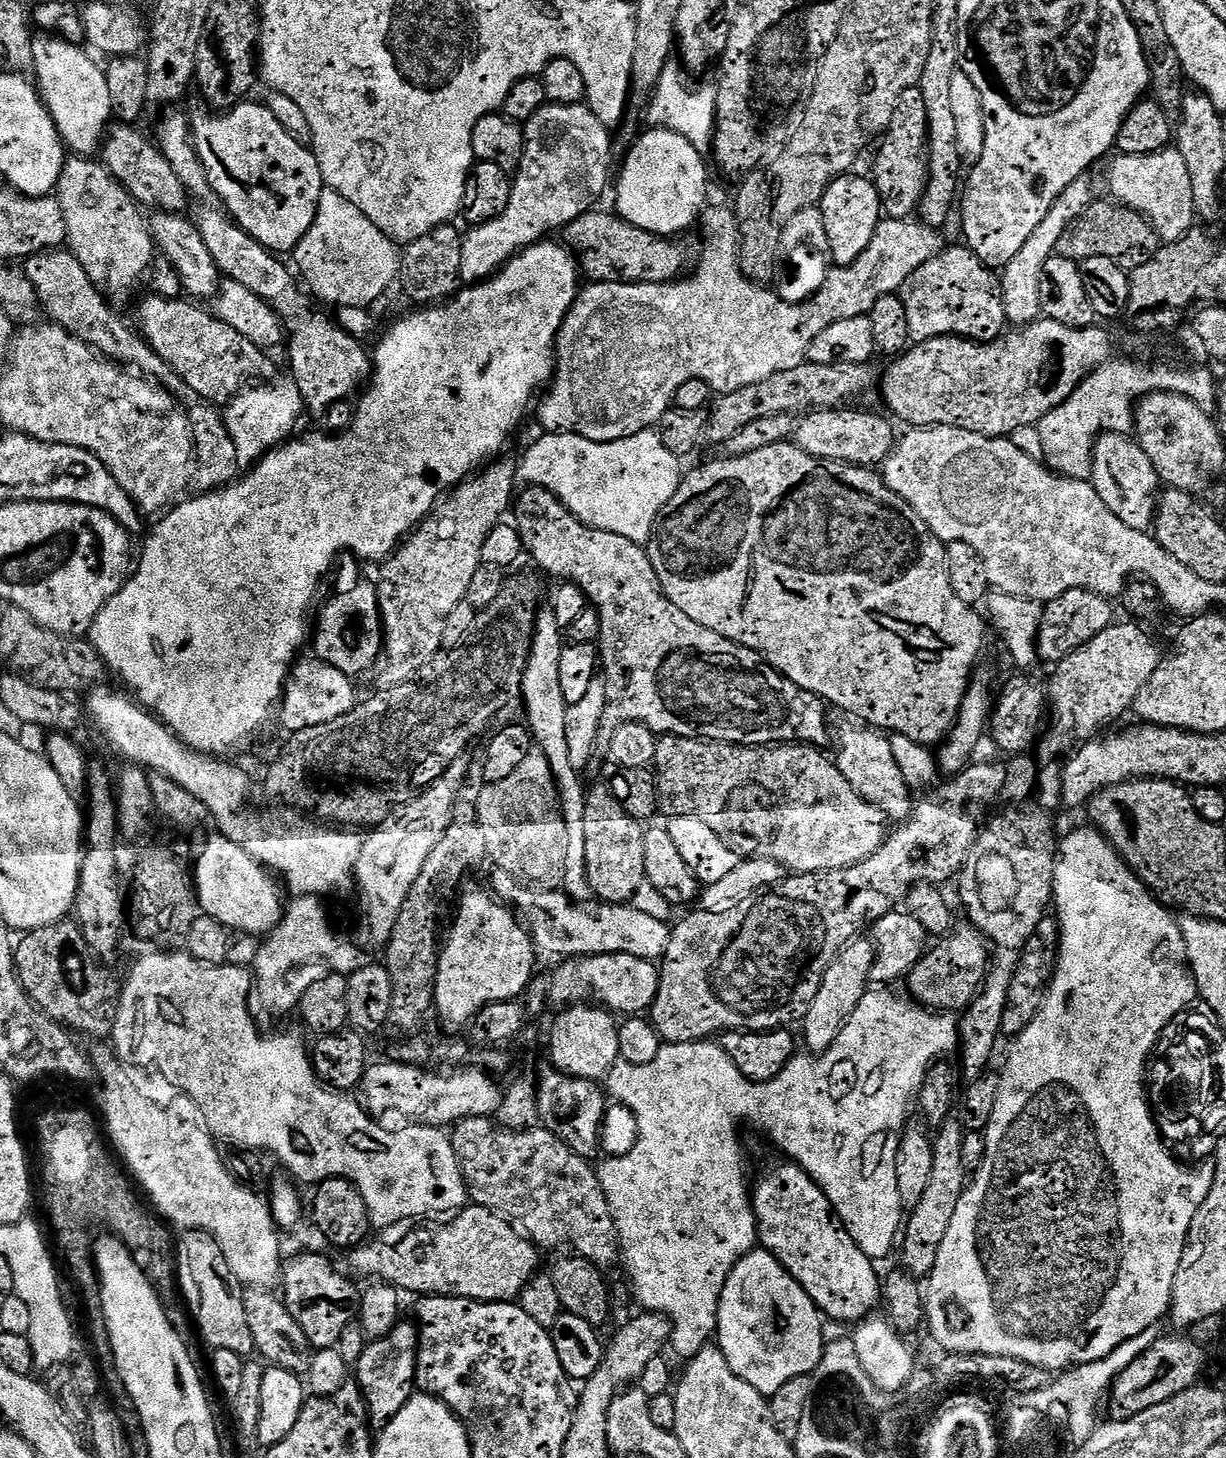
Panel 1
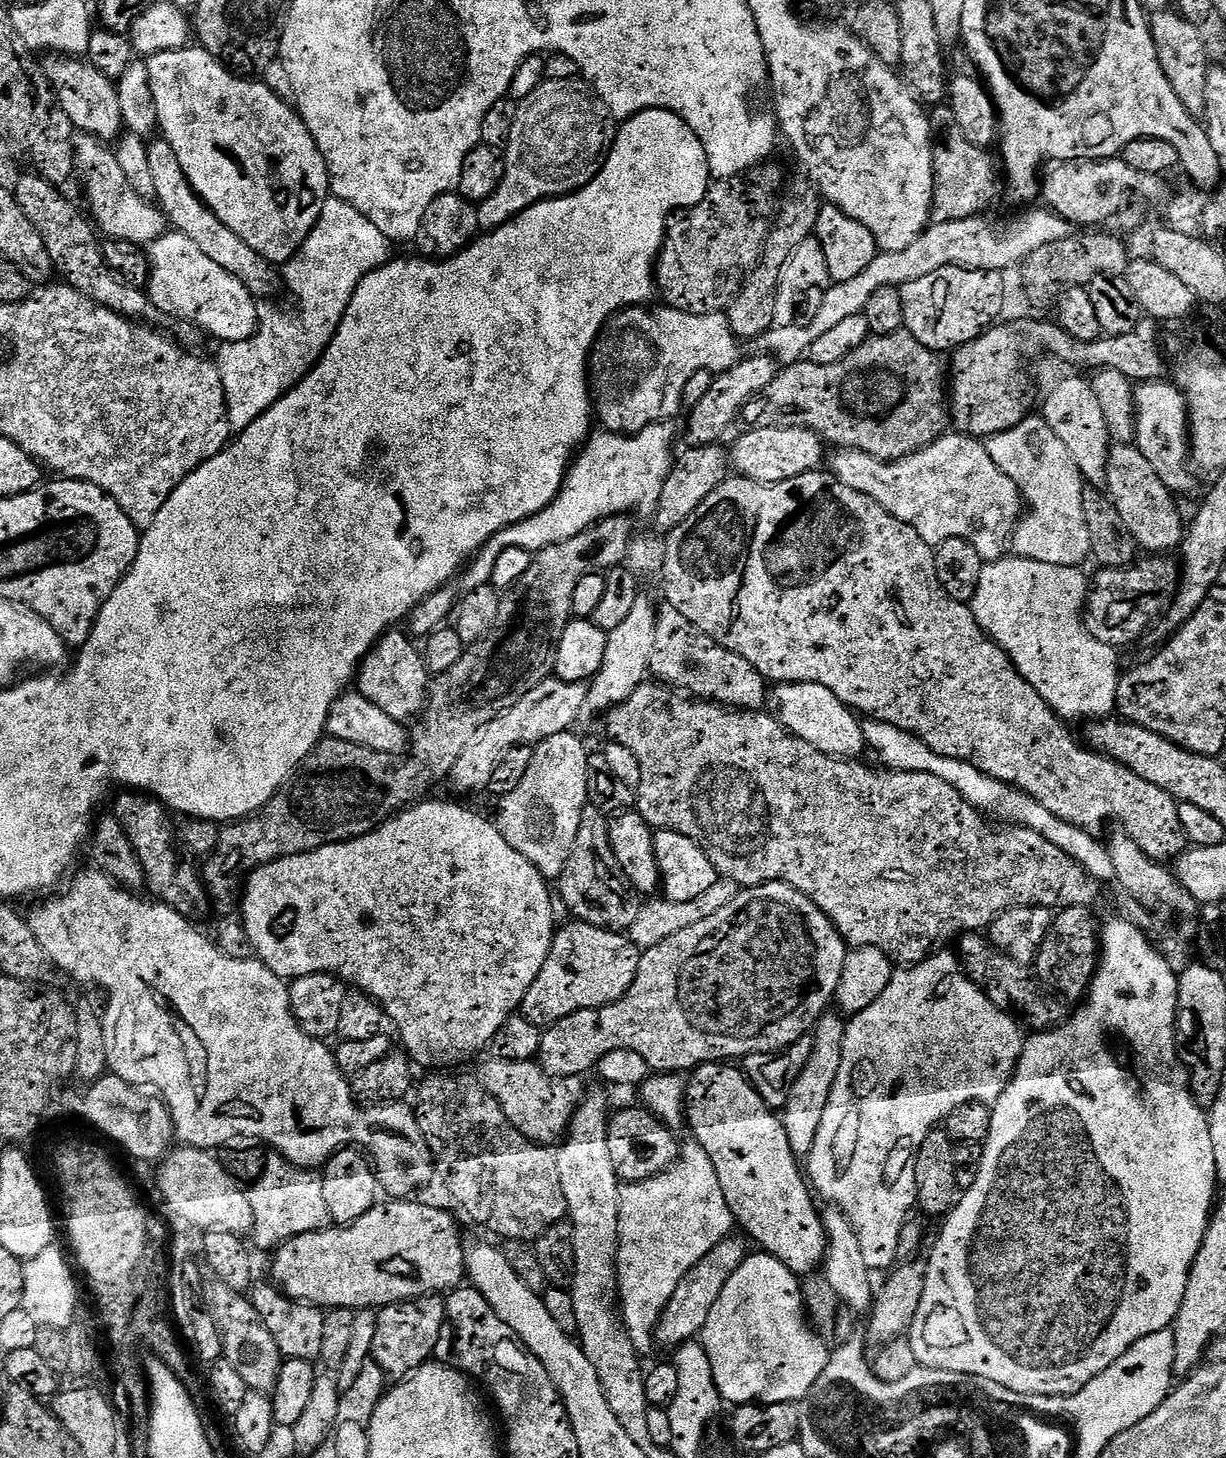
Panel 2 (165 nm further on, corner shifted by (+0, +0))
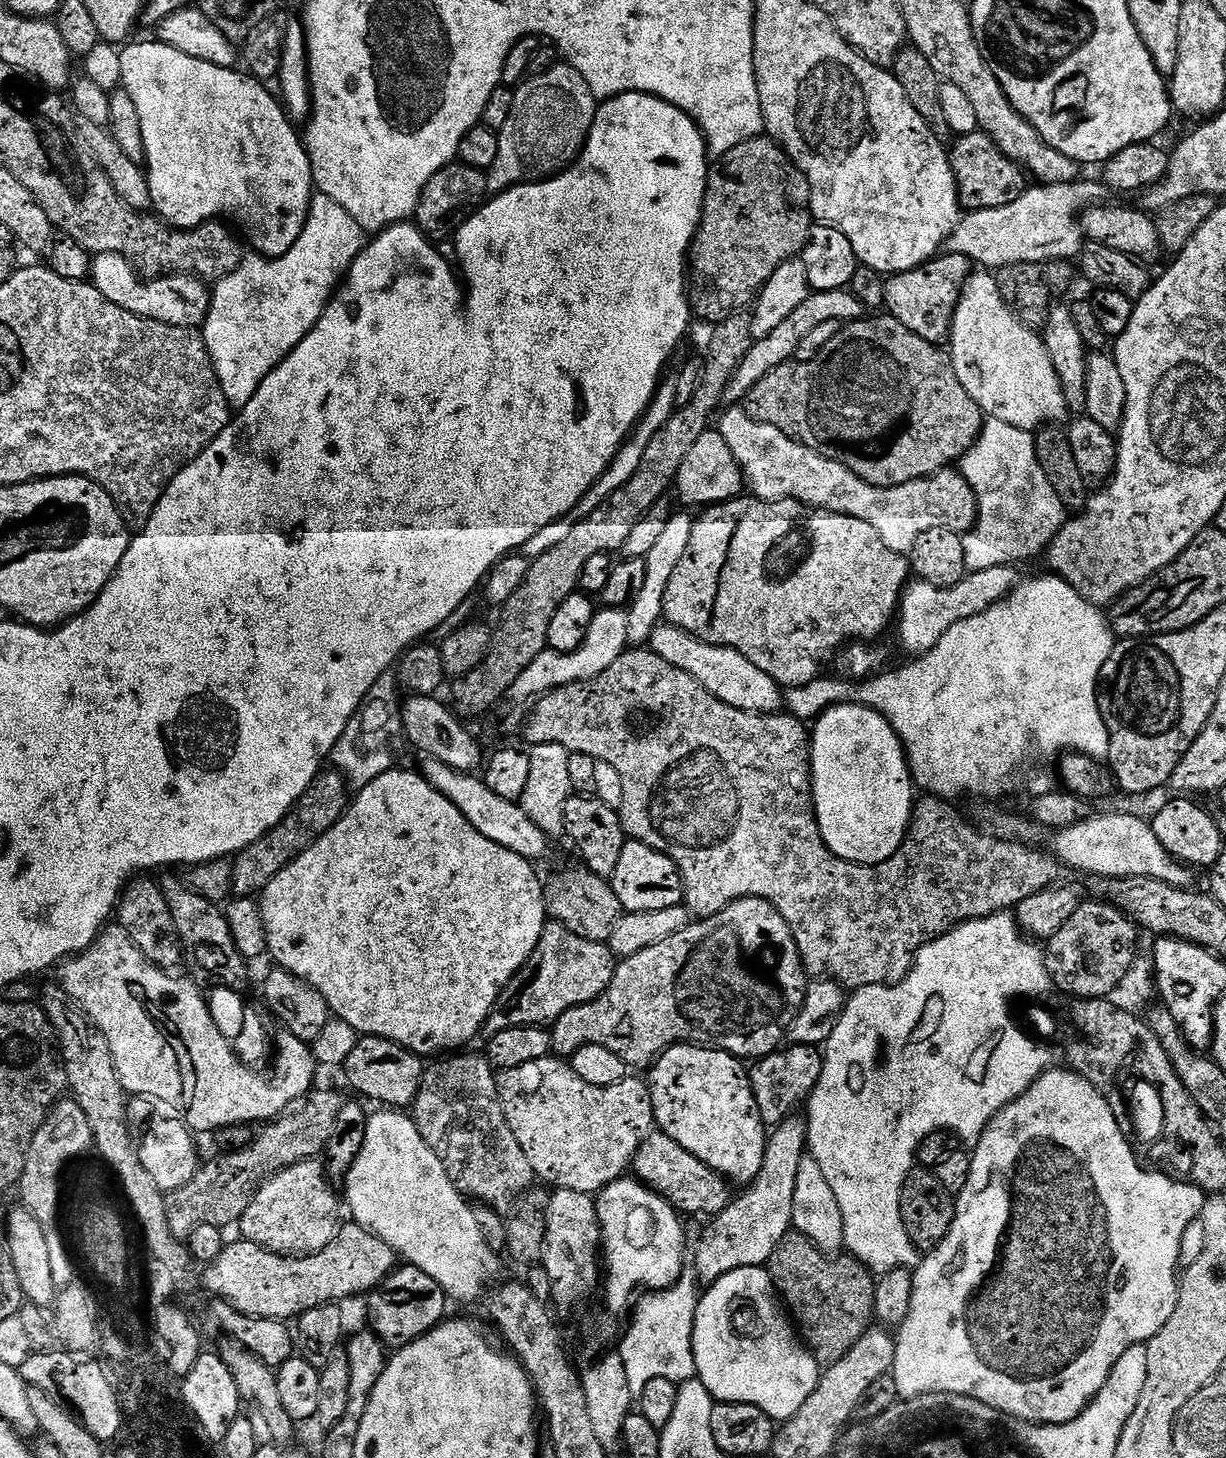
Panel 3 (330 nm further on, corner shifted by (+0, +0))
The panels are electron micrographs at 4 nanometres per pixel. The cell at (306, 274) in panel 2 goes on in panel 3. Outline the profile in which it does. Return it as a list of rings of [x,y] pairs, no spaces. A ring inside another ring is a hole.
[[[320,194],[313,199],[304,233],[286,255],[245,255],[238,271],[215,283],[209,312],[202,325],[202,335],[220,378],[220,385],[233,409],[246,407],[266,377],[311,334],[312,328],[323,318],[324,310],[338,285],[365,247],[366,233],[360,223],[338,202]]]

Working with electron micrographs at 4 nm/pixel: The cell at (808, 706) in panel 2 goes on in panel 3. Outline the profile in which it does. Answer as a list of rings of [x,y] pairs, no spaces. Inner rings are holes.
[[[667,622],[655,628],[648,644],[651,651],[656,652],[671,665],[678,666],[680,670],[686,670],[716,698],[734,706],[735,709],[771,715],[783,707],[783,687],[735,648],[706,643],[695,633]]]

